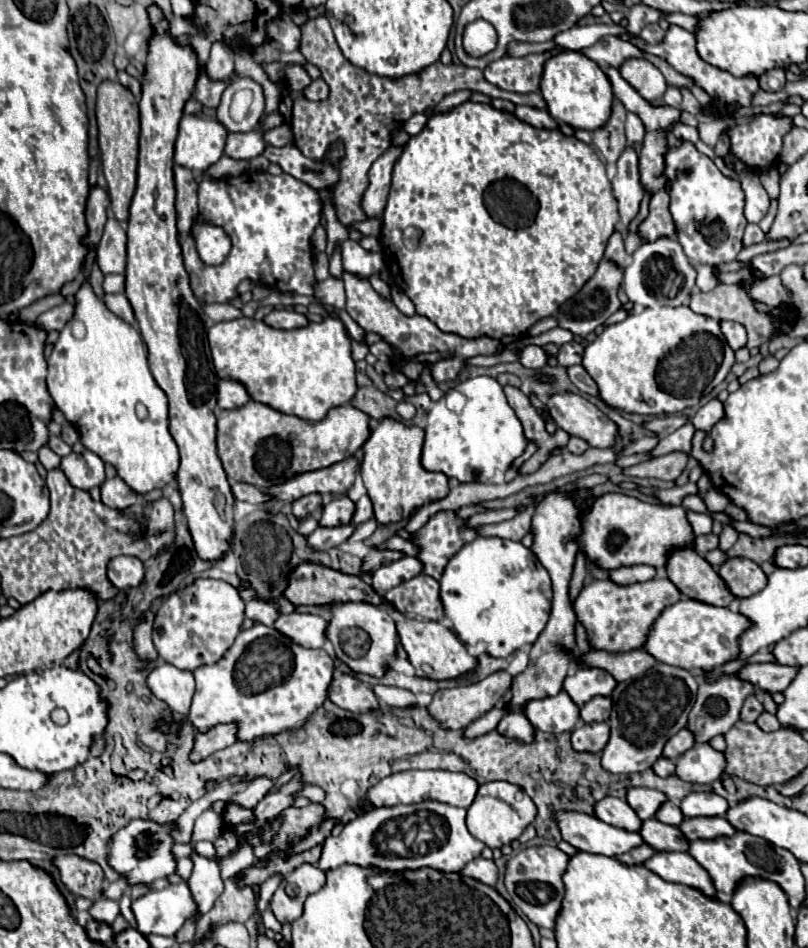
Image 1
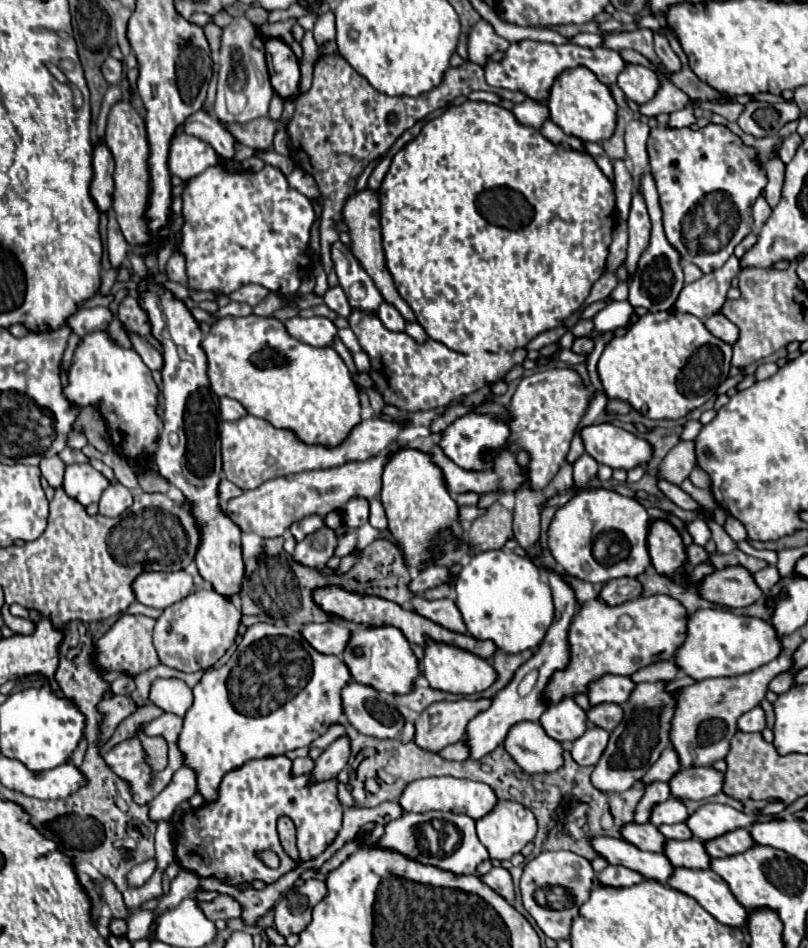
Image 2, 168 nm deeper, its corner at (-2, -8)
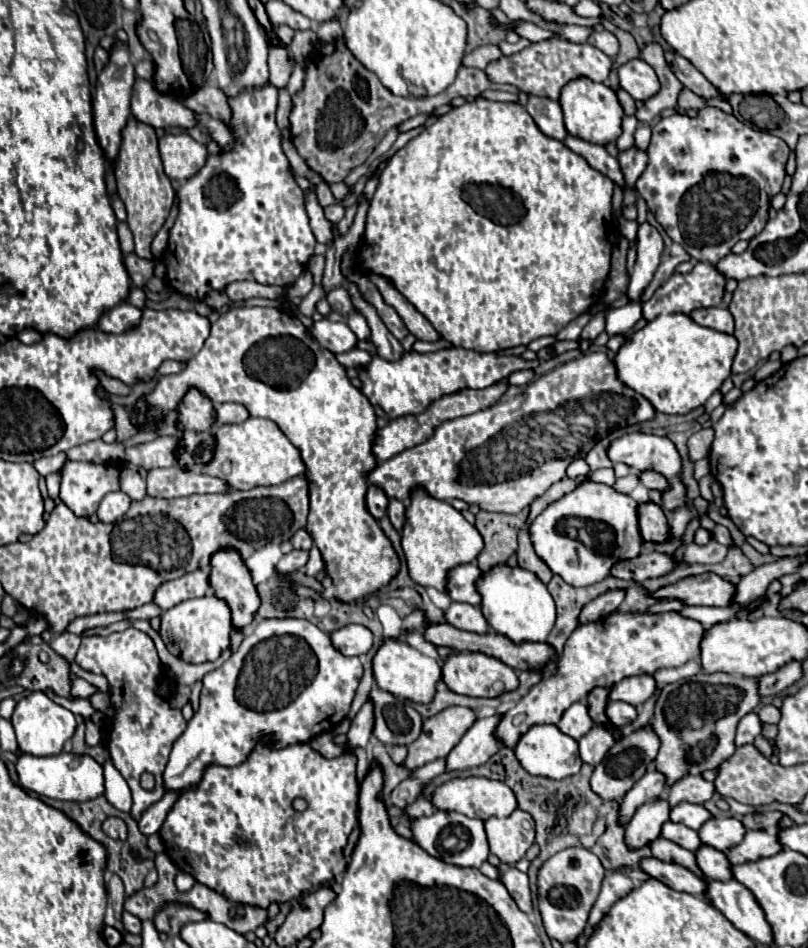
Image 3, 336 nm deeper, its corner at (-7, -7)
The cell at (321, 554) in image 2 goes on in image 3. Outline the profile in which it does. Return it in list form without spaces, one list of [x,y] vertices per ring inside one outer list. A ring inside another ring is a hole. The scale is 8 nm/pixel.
[[[292,550],[290,554],[284,554],[282,560],[276,564],[278,574],[290,574],[300,570],[308,562],[308,552],[304,550]]]

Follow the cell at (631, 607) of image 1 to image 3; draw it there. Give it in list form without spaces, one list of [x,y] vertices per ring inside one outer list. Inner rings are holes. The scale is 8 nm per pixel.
[[[678,612],[610,614],[608,618],[580,624],[568,638],[556,672],[552,676],[544,676],[512,710],[500,718],[496,738],[502,746],[514,748],[520,736],[524,736],[532,726],[558,724],[562,714],[574,702],[584,702],[588,692],[596,686],[610,688],[628,676],[654,674],[660,668],[682,666],[688,660],[698,660],[702,636],[702,624],[682,618]]]

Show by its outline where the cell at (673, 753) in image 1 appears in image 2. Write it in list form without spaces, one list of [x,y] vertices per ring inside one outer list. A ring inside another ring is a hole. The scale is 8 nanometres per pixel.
[[[667,747],[659,761],[645,773],[643,777],[643,783],[653,783],[653,781],[669,781],[677,771],[681,769],[681,763],[679,763],[679,755],[675,755],[675,749],[673,747]]]

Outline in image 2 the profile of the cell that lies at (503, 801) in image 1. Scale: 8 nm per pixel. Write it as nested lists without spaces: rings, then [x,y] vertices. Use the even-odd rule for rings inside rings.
[[[499,799],[495,807],[477,821],[477,837],[491,859],[511,859],[537,833],[537,819],[521,803]]]

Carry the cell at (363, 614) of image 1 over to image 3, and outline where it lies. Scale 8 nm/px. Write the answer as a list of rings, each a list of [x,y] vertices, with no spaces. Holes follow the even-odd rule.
[[[386,638],[380,646],[378,654],[374,656],[374,680],[382,690],[388,690],[390,694],[396,694],[398,698],[406,698],[418,704],[432,702],[436,694],[436,684],[442,678],[442,668],[434,658],[428,658],[408,646],[406,642],[398,642],[392,638]]]

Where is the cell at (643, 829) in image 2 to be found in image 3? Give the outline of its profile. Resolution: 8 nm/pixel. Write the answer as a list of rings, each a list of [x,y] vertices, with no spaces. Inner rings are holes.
[[[658,838],[650,844],[652,856],[662,860],[662,862],[674,862],[680,864],[684,868],[688,868],[690,872],[694,872],[696,876],[702,876],[702,870],[696,866],[696,856],[690,850],[684,850],[682,846],[676,846],[674,842],[668,842],[664,838]]]

